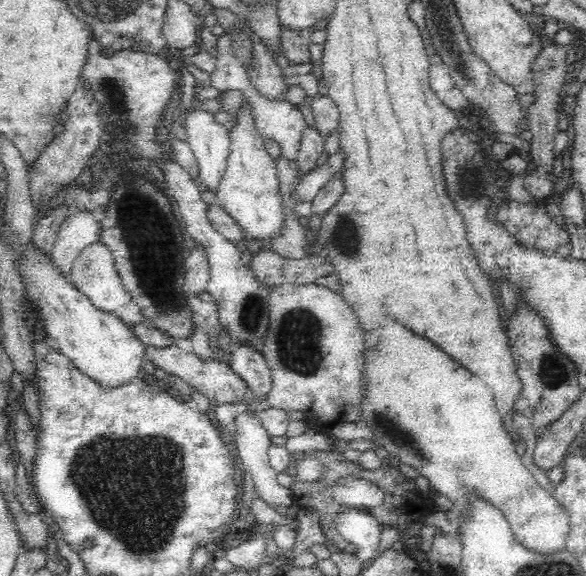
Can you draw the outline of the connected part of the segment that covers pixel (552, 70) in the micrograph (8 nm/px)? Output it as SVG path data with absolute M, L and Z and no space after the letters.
M552 42L544 47L540 54L533 60L531 69L533 81L535 82L535 90L532 94L534 101L526 107L526 124L533 134L531 147L528 151L528 160L532 169L532 173L524 179L524 188L536 199L550 197L553 194L553 186L546 179L546 174L552 169L554 162L554 139L559 133L558 124L559 117L559 93L566 91L568 66L566 64L566 55L570 45L556 44Z

